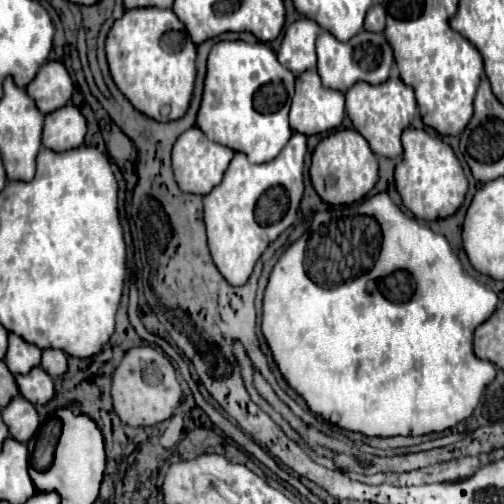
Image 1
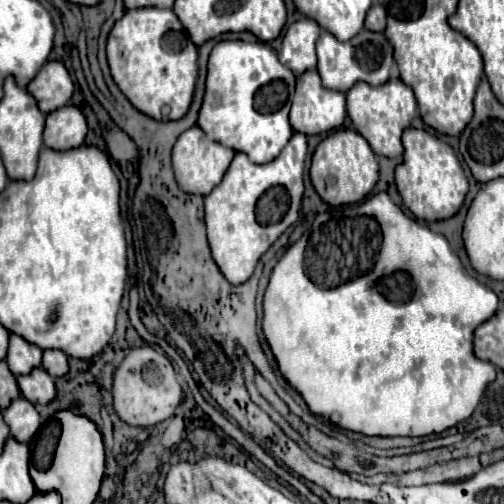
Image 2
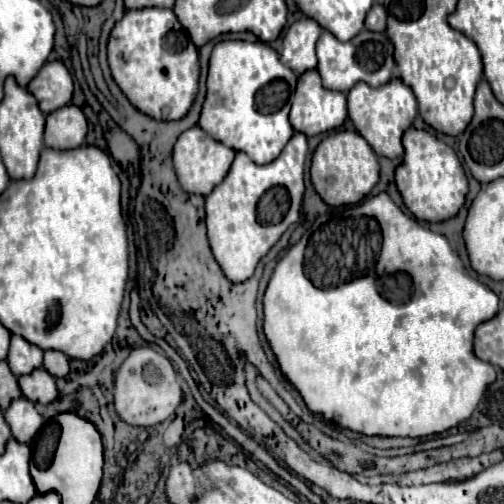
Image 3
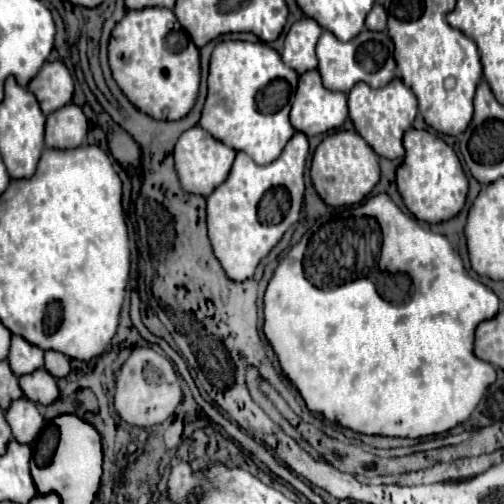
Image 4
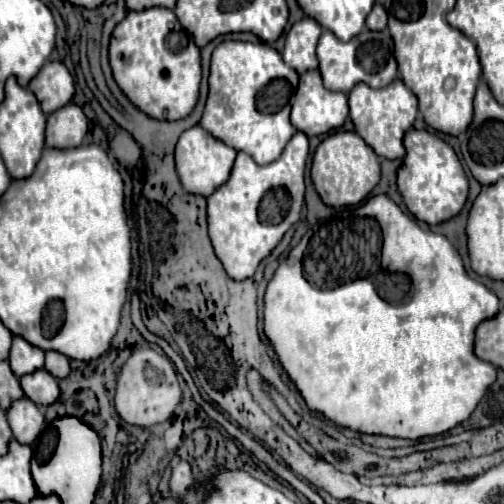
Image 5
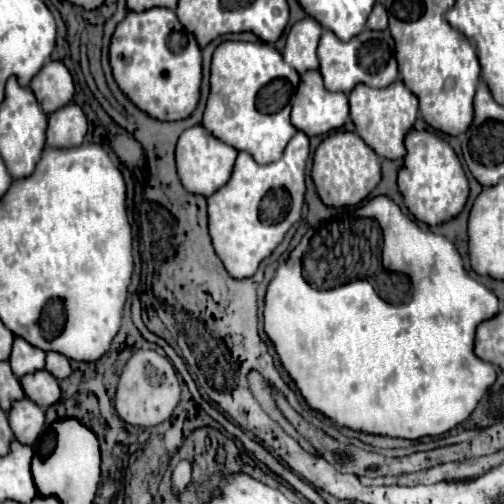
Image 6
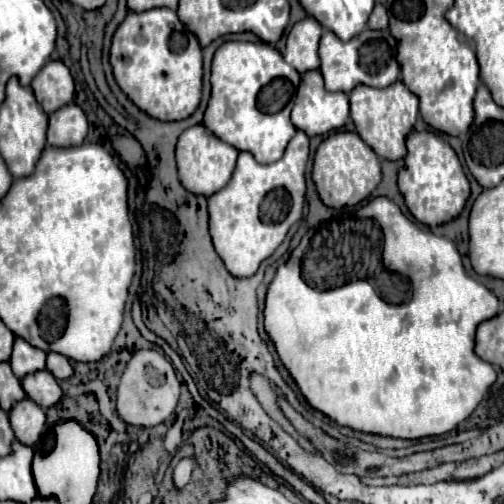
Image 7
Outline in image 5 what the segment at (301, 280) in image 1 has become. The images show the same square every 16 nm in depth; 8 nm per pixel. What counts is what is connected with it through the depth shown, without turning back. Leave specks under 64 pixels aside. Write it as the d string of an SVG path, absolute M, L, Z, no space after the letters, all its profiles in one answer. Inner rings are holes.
M380 194L380 196L368 198L363 204L354 207L354 210L350 210L350 208L342 208L342 210L336 218L330 216L328 220L320 220L312 230L308 230L304 234L304 238L300 240L300 244L290 250L288 258L284 262L280 262L274 278L268 284L266 296L264 296L264 304L266 304L264 306L264 332L266 332L268 340L272 342L282 368L288 372L288 376L300 390L308 408L322 412L328 420L334 420L338 426L344 426L344 428L350 428L356 432L364 432L364 434L380 434L380 436L412 438L412 440L444 434L444 432L452 430L454 426L458 426L460 422L468 420L468 416L474 412L480 398L486 394L490 384L494 384L494 380L496 380L496 368L490 362L482 362L478 356L474 356L474 330L480 322L496 316L500 302L492 290L488 290L484 284L480 284L478 280L474 280L466 274L460 254L442 234L424 230L416 220L408 218L388 196ZM380 246L382 246L382 260L380 260L382 268L388 272L404 272L412 280L412 290L408 290L408 296L402 296L402 302L398 302L398 304L384 302L376 294L374 286L368 282L372 258L376 256L376 250L380 250Z

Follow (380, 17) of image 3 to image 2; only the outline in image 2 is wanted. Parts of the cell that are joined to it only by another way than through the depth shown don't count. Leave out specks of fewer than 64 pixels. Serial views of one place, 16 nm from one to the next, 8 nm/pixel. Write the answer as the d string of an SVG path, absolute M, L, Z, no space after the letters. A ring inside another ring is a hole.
M372 6L368 16L366 16L366 22L364 22L364 28L366 30L372 30L372 32L384 32L386 28L386 10L384 6Z

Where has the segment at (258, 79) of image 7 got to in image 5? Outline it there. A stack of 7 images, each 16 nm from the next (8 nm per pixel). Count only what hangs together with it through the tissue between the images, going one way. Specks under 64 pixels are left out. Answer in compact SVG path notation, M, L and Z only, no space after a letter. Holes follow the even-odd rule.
M222 42L212 54L210 66L210 94L206 100L206 110L200 126L224 144L250 154L258 164L270 164L280 158L284 146L294 136L294 126L290 124L290 98L296 92L298 72L284 64L278 50L266 42Z

